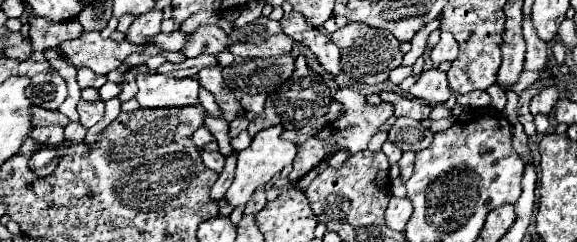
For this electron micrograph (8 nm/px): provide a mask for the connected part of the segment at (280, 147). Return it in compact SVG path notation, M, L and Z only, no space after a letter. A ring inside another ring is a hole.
M275 125L275 127L269 127L269 129L263 129L259 131L251 145L243 151L237 153L237 173L235 173L235 179L233 179L233 185L227 189L225 193L225 199L231 207L239 207L239 205L245 205L253 191L259 187L259 185L265 185L269 183L277 173L281 173L287 165L293 163L295 155L297 155L297 147L291 143L291 141L285 141L281 139L281 133L285 129L281 125Z

